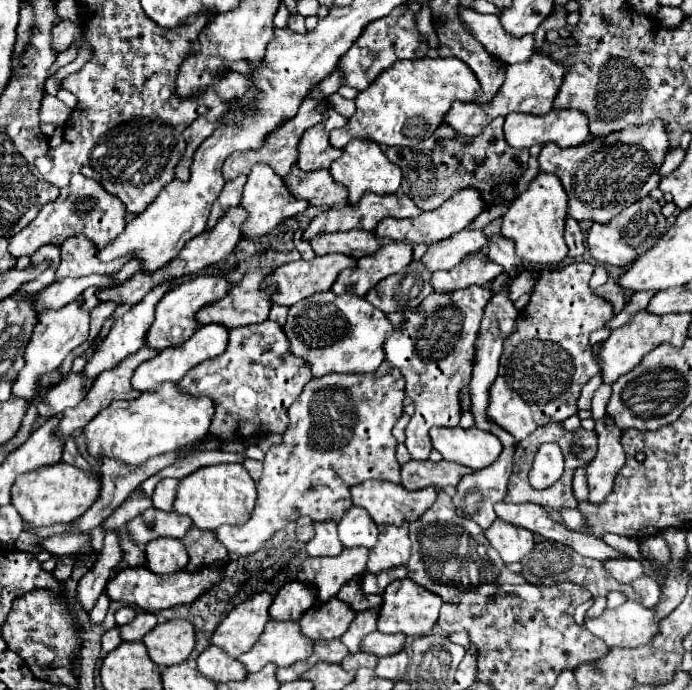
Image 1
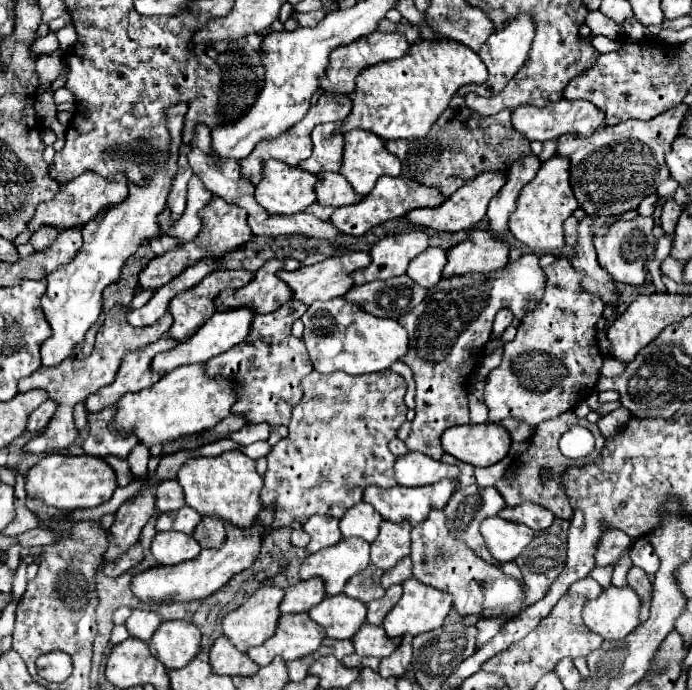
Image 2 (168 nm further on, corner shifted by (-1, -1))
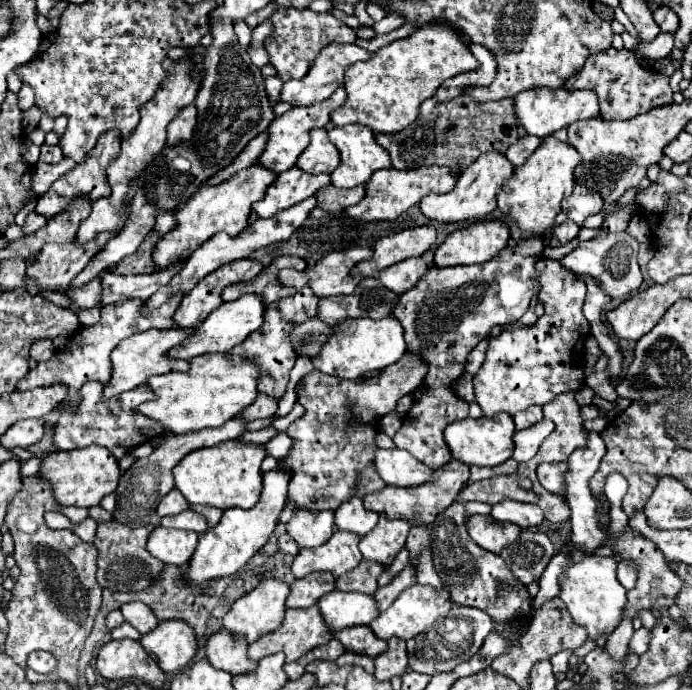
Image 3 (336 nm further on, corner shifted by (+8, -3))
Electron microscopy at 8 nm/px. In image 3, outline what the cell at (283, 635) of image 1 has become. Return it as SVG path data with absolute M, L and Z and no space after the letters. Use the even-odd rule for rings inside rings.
M310 606L304 610L286 610L280 628L250 644L248 656L250 660L258 662L270 654L284 652L286 662L294 662L308 650L320 644L328 644L330 640L332 634L324 624L318 606Z

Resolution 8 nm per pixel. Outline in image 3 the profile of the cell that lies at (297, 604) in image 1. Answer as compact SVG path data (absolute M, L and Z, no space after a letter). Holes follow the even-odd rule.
M312 572L290 586L290 596L286 598L286 608L308 608L314 606L320 596L334 590L334 578L328 572Z

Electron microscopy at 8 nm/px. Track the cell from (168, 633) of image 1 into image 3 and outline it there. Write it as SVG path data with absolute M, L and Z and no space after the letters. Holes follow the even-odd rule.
M182 620L160 622L140 638L140 644L166 674L184 668L196 654L194 630Z

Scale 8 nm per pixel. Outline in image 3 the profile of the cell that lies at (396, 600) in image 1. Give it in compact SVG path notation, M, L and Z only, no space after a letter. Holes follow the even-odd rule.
M412 584L410 588L406 588L396 598L396 602L386 612L382 612L376 620L370 622L370 628L374 630L374 634L380 640L390 640L392 636L402 638L402 640L410 640L410 638L418 636L420 632L424 632L426 628L430 628L438 618L448 616L450 602L452 600L450 600L450 594L446 590L436 590L436 588L430 588L430 586Z

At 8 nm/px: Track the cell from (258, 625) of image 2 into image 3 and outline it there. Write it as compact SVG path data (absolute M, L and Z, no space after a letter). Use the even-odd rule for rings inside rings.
M262 580L252 592L248 592L246 596L242 596L240 600L236 600L232 604L228 614L224 616L224 628L234 638L246 638L248 644L260 640L262 636L274 632L282 624L284 612L286 612L284 600L286 600L288 592L290 592L290 588L280 580Z

